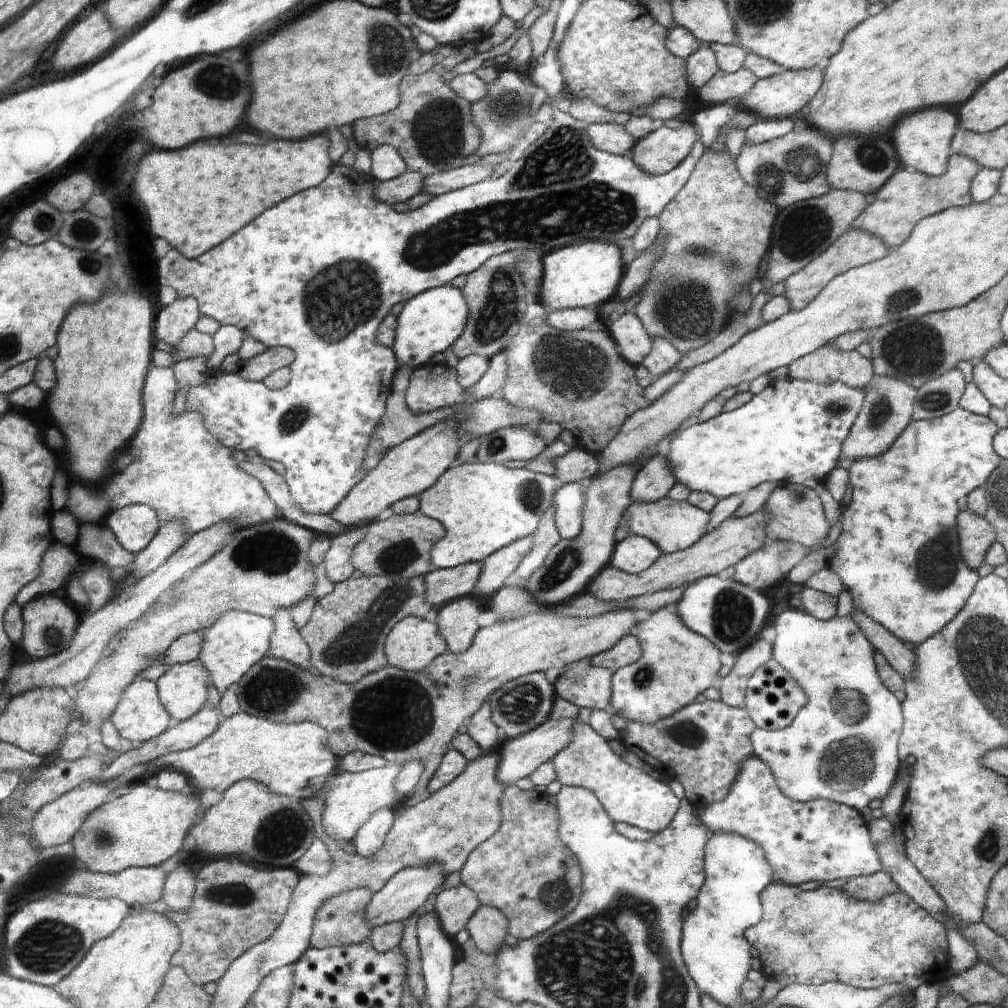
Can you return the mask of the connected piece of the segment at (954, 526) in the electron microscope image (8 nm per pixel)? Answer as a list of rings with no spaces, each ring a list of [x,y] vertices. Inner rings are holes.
[[[959,406],[956,410],[945,414],[944,416],[923,421],[913,421],[904,430],[900,437],[897,438],[898,446],[894,446],[894,450],[890,450],[880,457],[872,457],[854,461],[848,466],[850,484],[852,485],[852,498],[850,503],[844,507],[843,511],[843,532],[835,542],[835,553],[830,558],[830,570],[834,571],[843,582],[845,590],[849,590],[852,594],[853,604],[856,609],[866,614],[867,617],[873,618],[879,622],[886,630],[889,630],[895,637],[902,642],[917,645],[919,642],[925,641],[933,634],[939,633],[943,626],[946,626],[956,613],[964,606],[968,597],[972,594],[974,587],[979,579],[976,570],[971,569],[962,558],[959,546],[960,538],[958,534],[958,516],[960,512],[968,508],[968,496],[974,489],[982,487],[990,476],[995,472],[998,465],[1001,464],[1000,456],[993,449],[993,438],[996,436],[999,428],[990,420],[990,417],[977,415],[970,411],[961,409]],[[916,562],[926,562],[924,574],[914,574],[912,568],[908,564],[916,564]]]

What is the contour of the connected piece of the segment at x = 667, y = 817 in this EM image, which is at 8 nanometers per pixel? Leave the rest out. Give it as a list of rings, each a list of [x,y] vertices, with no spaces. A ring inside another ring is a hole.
[[[575,722],[572,742],[552,762],[562,785],[593,790],[615,824],[626,823],[655,835],[672,824],[681,806],[681,800],[674,795],[667,781],[656,780],[642,769],[626,763],[614,754],[609,742],[599,736],[589,723]]]

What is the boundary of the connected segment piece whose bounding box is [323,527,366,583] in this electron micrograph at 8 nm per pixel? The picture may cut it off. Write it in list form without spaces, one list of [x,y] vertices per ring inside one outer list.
[[[354,527],[332,538],[330,548],[323,558],[326,574],[332,582],[348,580],[354,572],[351,555],[364,538],[365,531],[364,527]]]

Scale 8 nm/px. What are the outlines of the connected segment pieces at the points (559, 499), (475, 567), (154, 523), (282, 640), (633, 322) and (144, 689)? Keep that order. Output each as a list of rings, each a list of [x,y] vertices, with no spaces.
[[[566,483],[560,485],[553,497],[554,520],[559,536],[562,539],[572,540],[580,534],[583,514],[582,508],[585,504],[585,483]]]
[[[483,561],[469,562],[449,569],[434,569],[425,575],[427,601],[440,608],[450,601],[475,596]]]
[[[132,505],[125,509],[114,511],[105,521],[108,526],[118,535],[120,542],[134,554],[140,554],[146,550],[156,535],[160,532],[161,518],[158,511],[153,506],[148,505]]]
[[[289,611],[272,616],[275,632],[271,635],[270,656],[294,663],[312,674],[320,674],[310,662],[310,649],[296,628]]]
[[[624,312],[618,320],[610,322],[606,329],[617,340],[624,357],[635,365],[644,362],[652,350],[653,338],[634,312]]]
[[[136,679],[129,688],[126,689],[111,719],[120,729],[122,736],[129,738],[136,744],[139,742],[145,743],[153,738],[158,738],[175,724],[173,714],[162,702],[158,681],[155,682],[154,680],[145,679]]]

